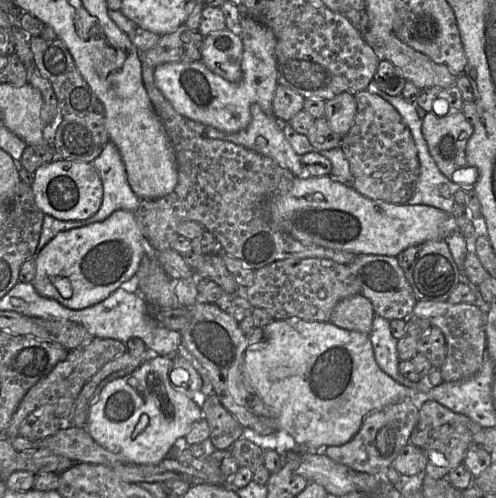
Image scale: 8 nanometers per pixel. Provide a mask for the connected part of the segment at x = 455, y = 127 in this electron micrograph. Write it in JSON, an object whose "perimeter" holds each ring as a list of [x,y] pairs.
{"perimeter":[[[462,110],[456,113],[450,113],[446,116],[438,116],[435,113],[427,113],[422,123],[422,133],[427,142],[429,152],[435,161],[440,171],[452,182],[457,184],[453,179],[455,171],[469,167],[466,158],[467,143],[474,132],[474,126],[472,126],[465,118]]]}

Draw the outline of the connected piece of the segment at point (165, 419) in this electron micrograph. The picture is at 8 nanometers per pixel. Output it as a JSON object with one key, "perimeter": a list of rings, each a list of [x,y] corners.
{"perimeter":[[[154,354],[154,357],[143,362],[137,369],[135,369],[130,374],[116,378],[110,382],[108,382],[100,391],[96,400],[93,402],[89,409],[88,419],[86,424],[86,429],[91,437],[102,447],[107,450],[121,454],[126,457],[131,463],[140,464],[140,465],[152,465],[158,464],[166,457],[168,457],[168,452],[170,448],[175,444],[176,440],[180,437],[184,437],[191,429],[191,426],[194,422],[204,418],[201,407],[198,405],[201,400],[200,394],[194,395],[193,393],[184,393],[183,391],[175,388],[169,379],[169,371],[172,365],[173,355],[167,356],[157,356]]]}

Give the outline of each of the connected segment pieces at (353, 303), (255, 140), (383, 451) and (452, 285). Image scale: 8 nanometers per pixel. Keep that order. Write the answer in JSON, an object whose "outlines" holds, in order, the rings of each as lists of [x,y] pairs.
{"outlines":[[[[359,293],[341,300],[334,307],[330,322],[340,328],[369,335],[375,315],[370,300]]],[[[256,103],[250,106],[250,112],[251,121],[249,125],[244,130],[241,130],[237,133],[226,133],[212,126],[206,126],[192,119],[186,119],[186,123],[192,131],[196,132],[201,136],[211,139],[226,140],[237,145],[243,146],[245,148],[248,148],[252,151],[255,151],[259,154],[273,159],[279,166],[288,169],[290,172],[292,172],[295,177],[307,177],[304,173],[304,169],[301,163],[301,156],[299,156],[293,150],[292,146],[286,139],[282,126],[279,124],[279,121],[283,120],[278,120],[274,115],[268,115]]],[[[411,400],[387,405],[368,416],[349,442],[341,446],[328,446],[325,454],[333,461],[346,465],[356,472],[383,475],[400,450],[409,443],[418,416],[419,409]]],[[[444,239],[411,246],[396,258],[418,301],[447,301],[460,282],[460,272]]]]}

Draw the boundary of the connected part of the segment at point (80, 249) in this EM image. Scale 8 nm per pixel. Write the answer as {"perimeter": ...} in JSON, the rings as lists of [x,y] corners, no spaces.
{"perimeter":[[[117,210],[101,222],[59,232],[35,256],[36,273],[31,281],[37,293],[72,310],[81,310],[107,299],[123,283],[130,281],[146,254],[146,238],[134,212]]]}

